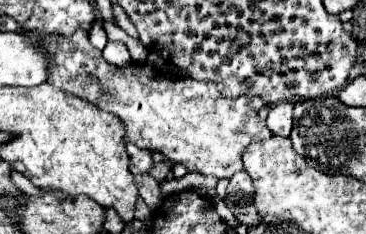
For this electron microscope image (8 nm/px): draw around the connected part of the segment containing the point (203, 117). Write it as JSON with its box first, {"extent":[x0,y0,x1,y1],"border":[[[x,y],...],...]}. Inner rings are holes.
{"extent":[24,31,272,179],"border":[[[24,31],[24,35],[36,35],[50,53],[48,83],[120,117],[126,125],[128,143],[158,151],[172,163],[184,165],[188,171],[230,179],[236,171],[244,169],[242,155],[246,147],[252,141],[272,137],[266,121],[250,109],[250,97],[222,97],[214,83],[194,81],[190,77],[180,77],[176,81],[168,77],[156,79],[154,69],[146,63],[132,63],[128,67],[110,65],[104,61],[102,53],[90,45],[84,31],[76,31],[70,37],[44,37],[36,31]]]}

